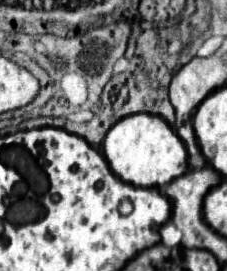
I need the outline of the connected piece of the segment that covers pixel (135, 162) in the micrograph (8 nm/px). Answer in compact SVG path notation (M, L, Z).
M131 114L121 118L103 140L103 156L121 180L145 188L169 184L189 170L185 144L161 116L153 114Z

